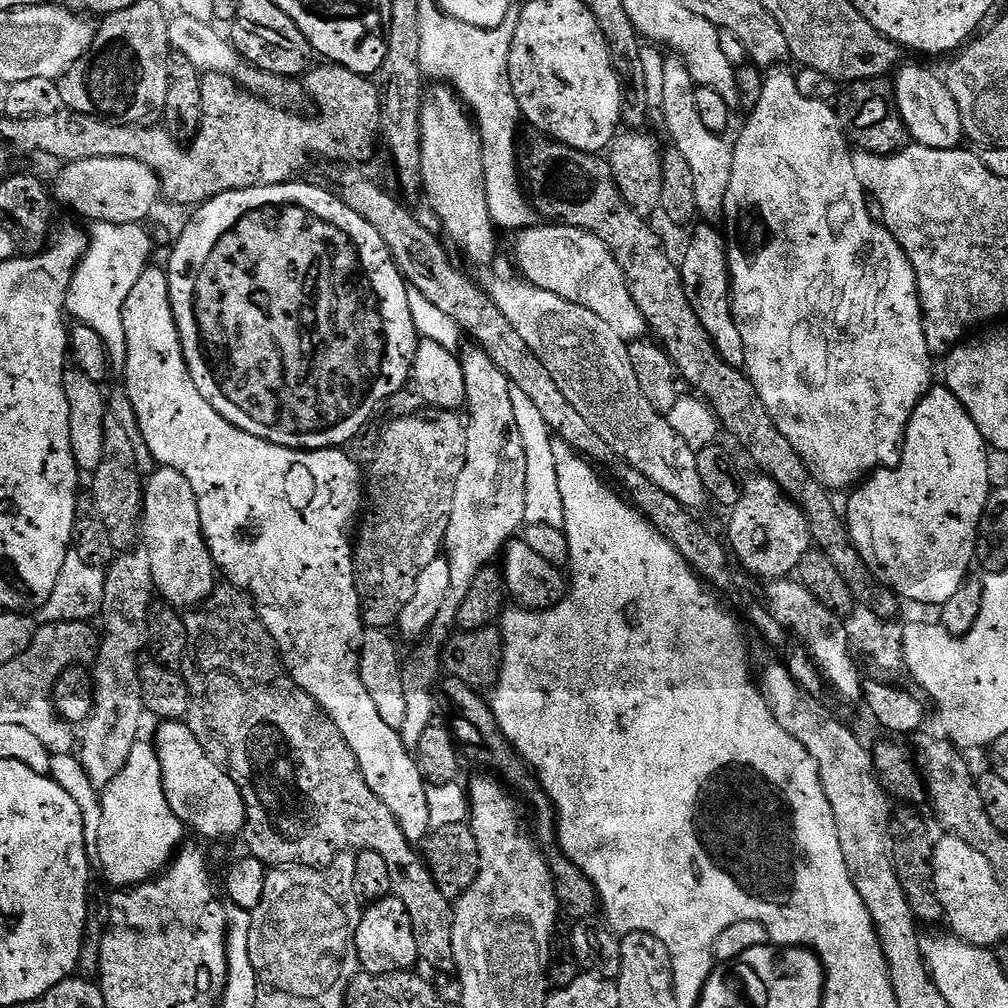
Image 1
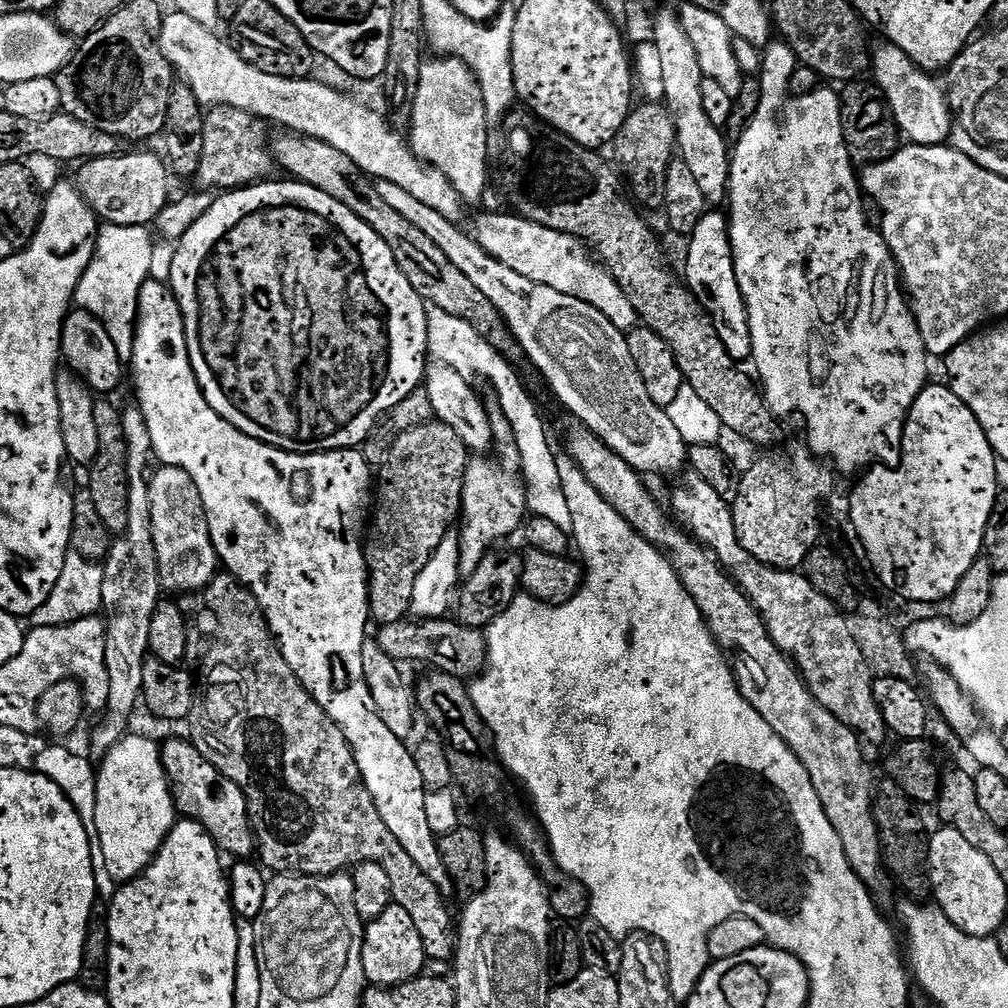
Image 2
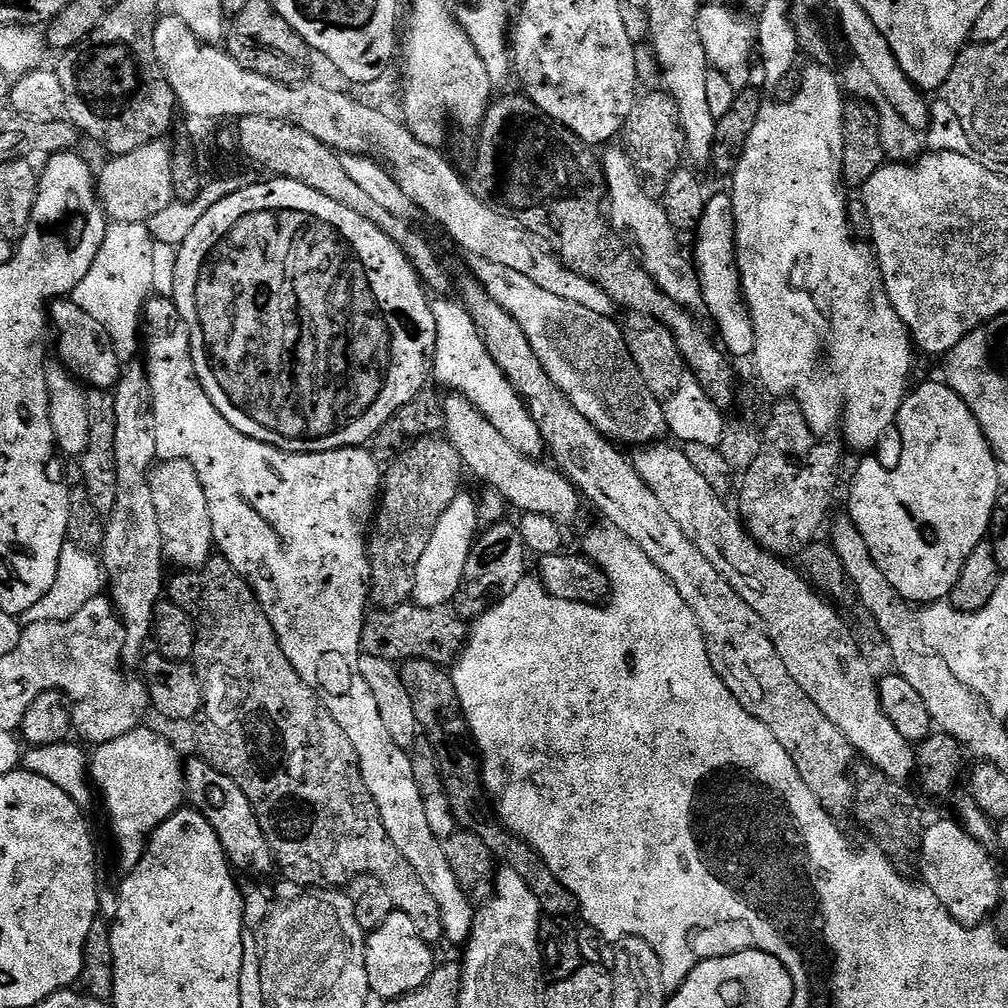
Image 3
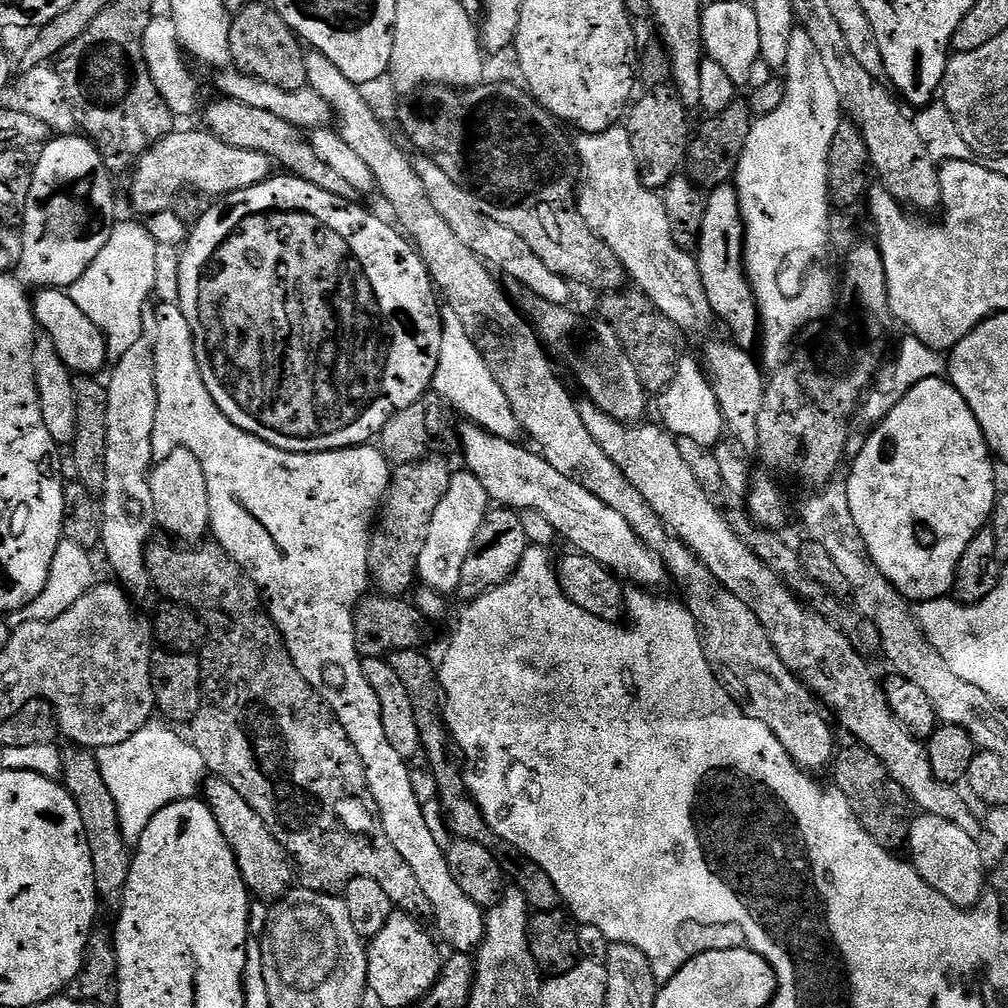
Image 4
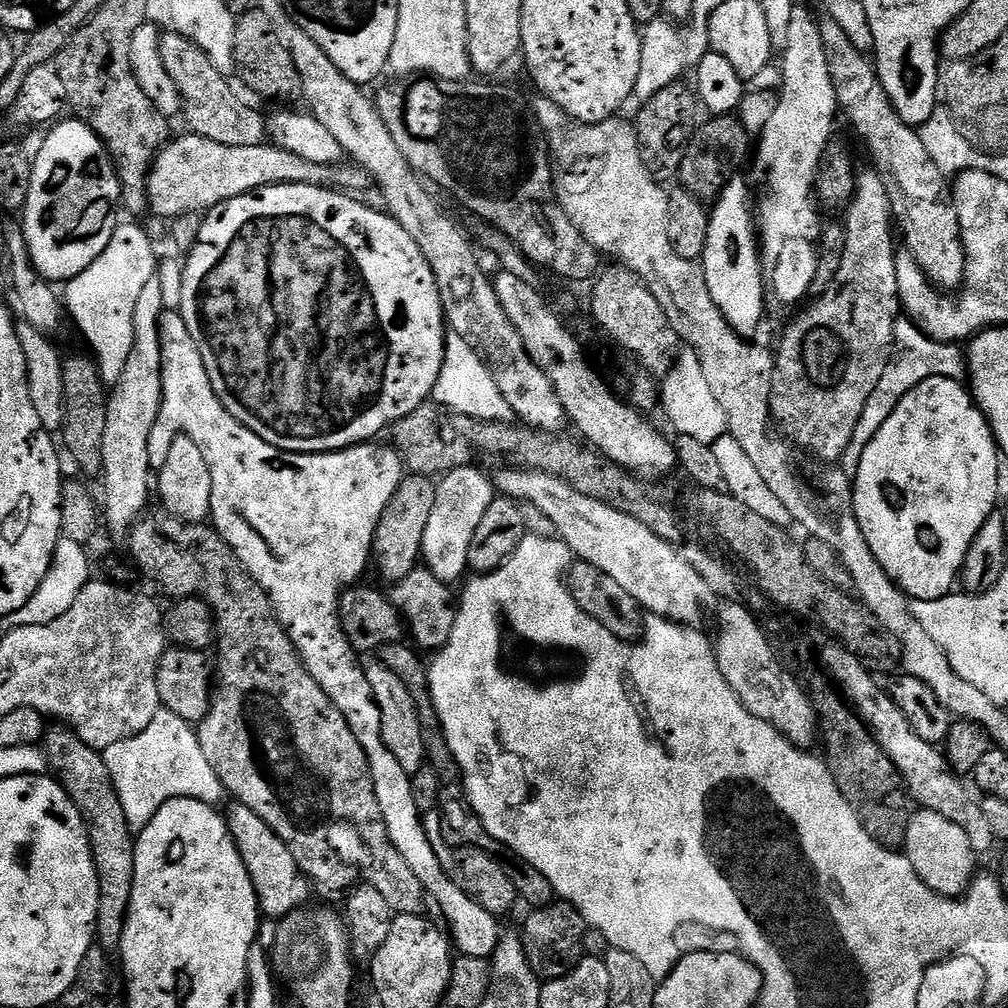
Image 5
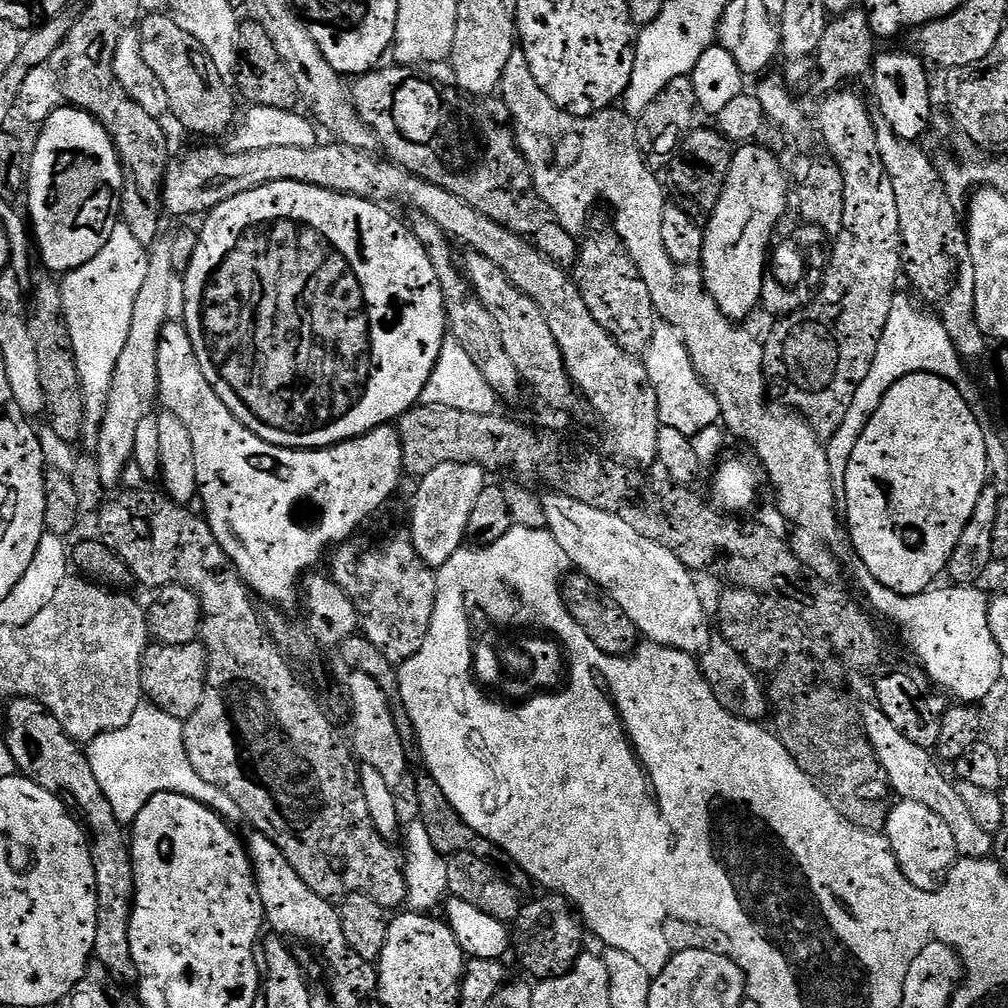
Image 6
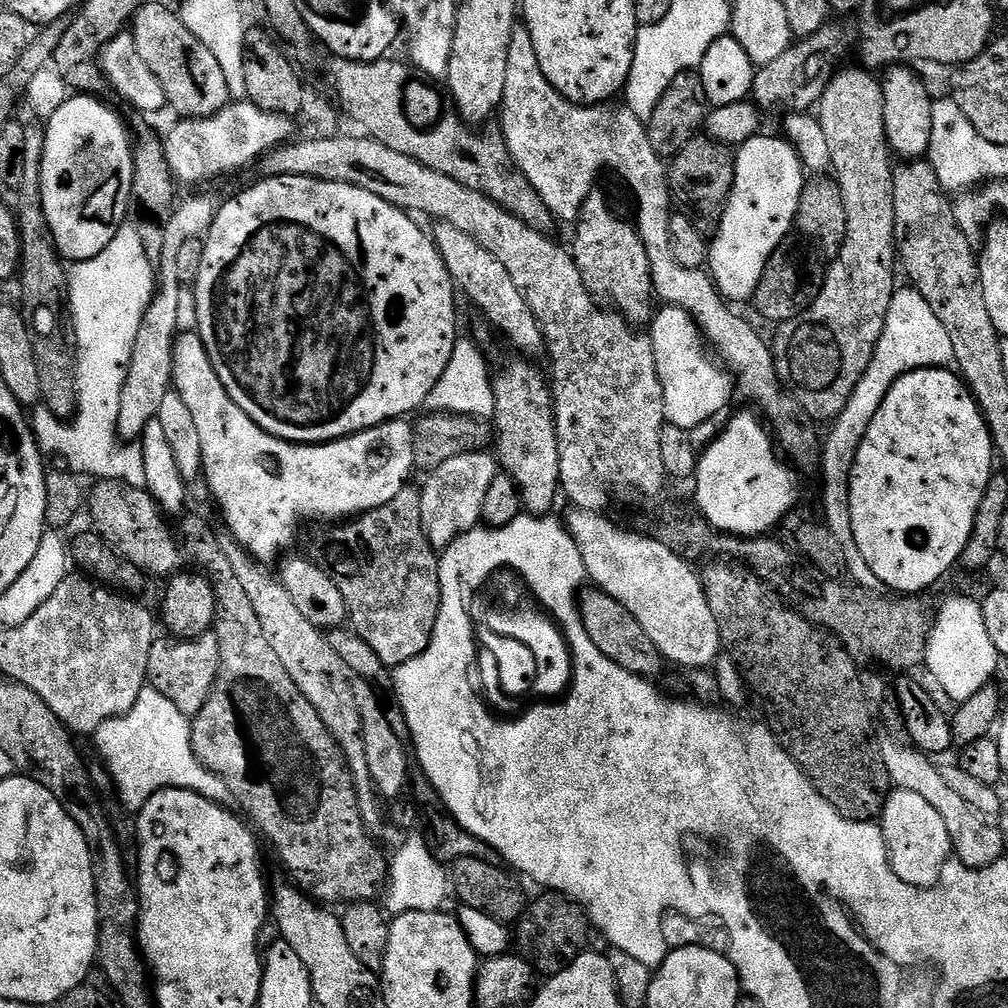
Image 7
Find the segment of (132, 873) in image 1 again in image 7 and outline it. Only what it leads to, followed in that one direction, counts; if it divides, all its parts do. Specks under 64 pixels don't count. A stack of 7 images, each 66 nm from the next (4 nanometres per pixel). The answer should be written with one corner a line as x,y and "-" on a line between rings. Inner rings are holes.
145,686
138,702
124,716
102,722
94,734
96,748
104,755
120,800
132,811
139,813
144,804
163,788
185,788
202,794
202,798
225,806
233,803
230,786
200,763
192,749
192,726
189,717
174,706
168,698

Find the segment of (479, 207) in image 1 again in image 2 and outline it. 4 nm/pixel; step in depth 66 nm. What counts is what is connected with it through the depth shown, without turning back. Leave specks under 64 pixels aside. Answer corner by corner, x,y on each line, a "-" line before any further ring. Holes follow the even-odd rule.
460,58
425,59
420,65
416,96
410,109
412,153
438,170
458,190
465,205
472,206
488,188
488,111
480,84

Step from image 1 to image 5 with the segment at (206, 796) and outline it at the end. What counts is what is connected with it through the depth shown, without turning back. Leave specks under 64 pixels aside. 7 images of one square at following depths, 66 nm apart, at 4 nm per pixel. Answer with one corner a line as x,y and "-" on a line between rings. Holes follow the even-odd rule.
239,802
229,803
226,819
228,832
238,846
238,854
246,866
246,874
250,874
250,882
254,882
254,894
260,899
260,911
268,918
283,918
298,908
303,908
309,903
310,885
308,877
294,862
294,854
250,806

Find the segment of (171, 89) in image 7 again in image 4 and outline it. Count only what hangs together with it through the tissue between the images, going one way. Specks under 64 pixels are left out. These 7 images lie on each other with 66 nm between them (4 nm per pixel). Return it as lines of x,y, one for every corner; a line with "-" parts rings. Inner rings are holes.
216,98
216,101
204,112
207,131
217,136
226,146
238,146
238,150
254,150
258,154
266,154
273,165
280,164
285,173
297,176
300,180
310,182
322,190
344,200
355,201
357,192
346,178
336,173
332,167
326,166
322,158
314,150
314,146
306,139
301,129
295,128
290,122
278,118
278,114
270,114
270,110
258,110
255,106
246,106
236,100

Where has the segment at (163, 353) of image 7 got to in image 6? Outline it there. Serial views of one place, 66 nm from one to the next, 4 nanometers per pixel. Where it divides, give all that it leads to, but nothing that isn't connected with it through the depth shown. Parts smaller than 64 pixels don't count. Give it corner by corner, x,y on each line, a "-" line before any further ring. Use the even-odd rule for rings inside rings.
161,238
149,251
146,280
134,302
134,313
131,319
130,335
126,347
115,367
114,382
108,395
103,422
98,426
96,444
96,462
101,484
115,489
127,466
133,461
135,435
143,418
153,415
159,399
160,383
158,382
158,344
161,332
168,323
168,305
171,284
176,277
172,266
172,240

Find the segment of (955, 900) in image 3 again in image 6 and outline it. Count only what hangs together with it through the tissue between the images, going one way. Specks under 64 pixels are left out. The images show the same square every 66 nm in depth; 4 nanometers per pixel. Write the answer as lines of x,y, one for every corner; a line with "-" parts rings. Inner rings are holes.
900,800
891,805
888,814
886,839
898,866
906,874
906,878
918,890
935,892
947,881
949,872
955,867
958,851
954,833
946,822
930,806
922,806
913,800

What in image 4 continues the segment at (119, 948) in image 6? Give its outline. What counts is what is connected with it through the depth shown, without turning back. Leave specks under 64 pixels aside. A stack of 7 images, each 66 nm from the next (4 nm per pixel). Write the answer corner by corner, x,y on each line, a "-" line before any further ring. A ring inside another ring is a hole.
73,747
64,758
64,774
62,783
68,789
78,806
78,814
82,814
82,826
86,834
86,842
90,846
90,858
94,862
94,882
96,894
112,907
119,909
124,900
126,882
130,878
132,852
120,829
118,806
110,794
110,786
106,786
106,778
102,778
100,762
95,751

